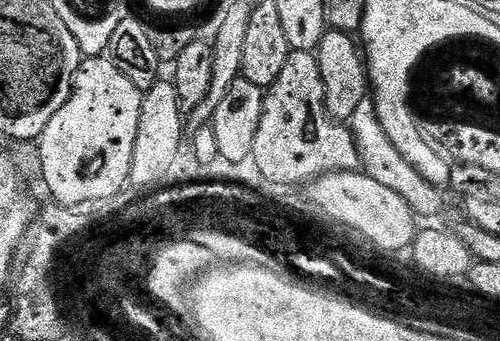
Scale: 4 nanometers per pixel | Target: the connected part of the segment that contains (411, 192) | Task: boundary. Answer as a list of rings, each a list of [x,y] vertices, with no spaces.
[[[366,97],[359,103],[349,120],[349,128],[356,144],[360,170],[365,175],[403,197],[408,202],[408,207],[411,208],[414,216],[418,218],[431,219],[442,213],[445,207],[442,190],[427,182],[413,166],[401,157],[401,153],[389,141],[389,137],[385,135],[383,127],[378,122],[372,98]]]

